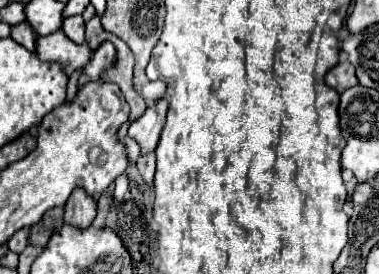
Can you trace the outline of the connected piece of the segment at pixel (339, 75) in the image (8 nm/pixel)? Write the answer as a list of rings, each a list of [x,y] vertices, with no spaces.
[[[347,59],[339,61],[339,63],[329,71],[327,77],[325,77],[325,81],[327,81],[329,87],[337,89],[339,93],[345,91],[345,89],[349,89],[349,87],[353,87],[353,85],[357,85],[357,77],[355,77],[353,65],[351,65]]]

